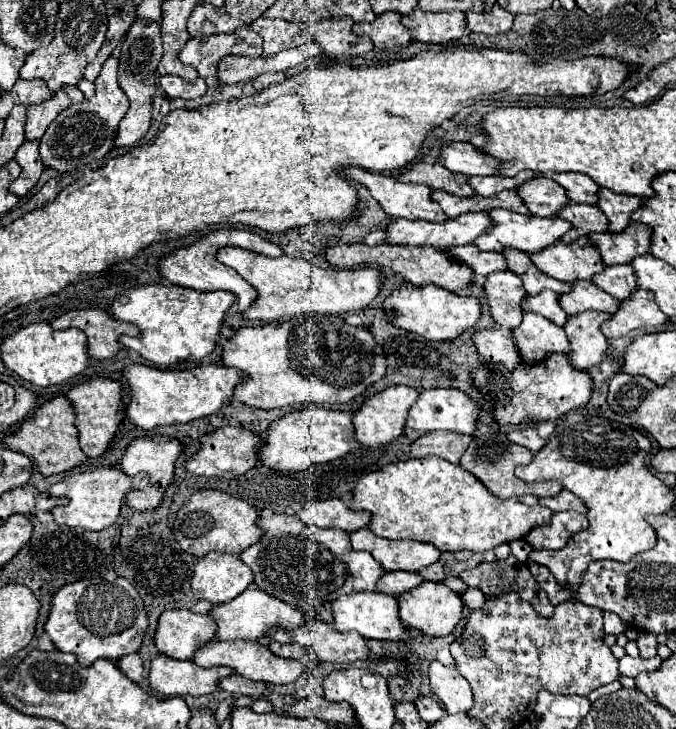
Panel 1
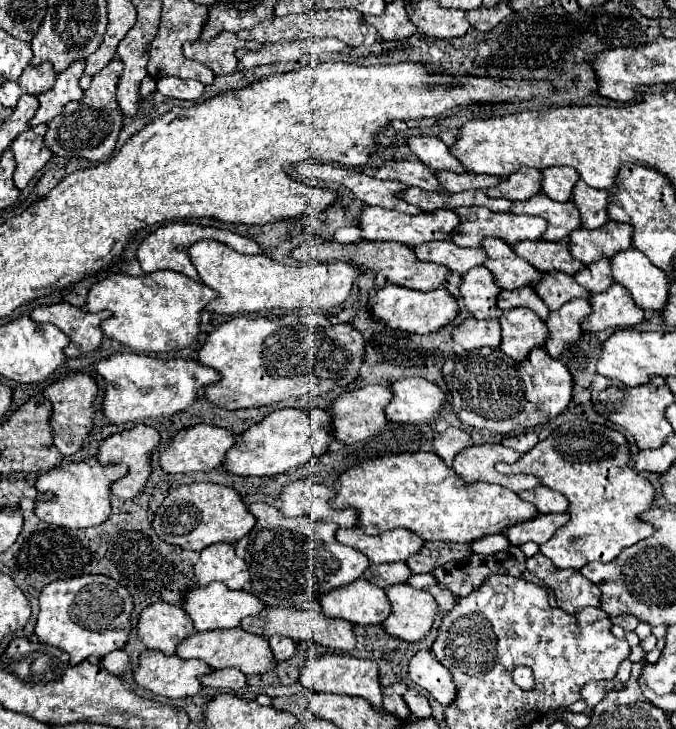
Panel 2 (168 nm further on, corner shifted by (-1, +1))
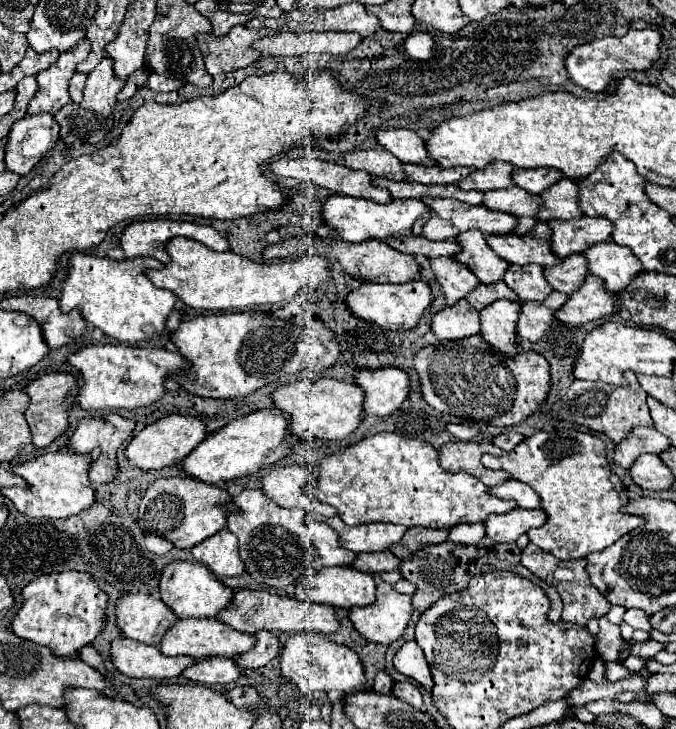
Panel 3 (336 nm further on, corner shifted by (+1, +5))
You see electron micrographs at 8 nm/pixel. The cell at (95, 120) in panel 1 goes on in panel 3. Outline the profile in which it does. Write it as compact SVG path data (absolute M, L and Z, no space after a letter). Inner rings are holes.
M104 57L98 67L88 73L86 79L86 87L84 87L84 99L80 103L68 103L64 105L54 117L60 125L60 139L64 143L74 143L74 141L82 141L82 143L100 143L114 125L114 117L112 117L112 109L118 103L116 95L120 93L120 89L124 87L124 79L116 79L114 71L112 71L112 59Z

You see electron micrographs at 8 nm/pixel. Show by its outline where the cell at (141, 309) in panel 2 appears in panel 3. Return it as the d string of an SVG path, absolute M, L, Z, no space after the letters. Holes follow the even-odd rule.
M74 253L70 257L72 271L68 273L62 295L60 295L60 309L64 313L72 309L80 309L82 317L104 331L108 337L118 339L120 343L140 343L148 339L156 339L166 331L166 319L170 313L176 311L180 299L170 291L156 287L146 271L164 267L158 259L152 257L136 257L124 261L100 259L94 255Z

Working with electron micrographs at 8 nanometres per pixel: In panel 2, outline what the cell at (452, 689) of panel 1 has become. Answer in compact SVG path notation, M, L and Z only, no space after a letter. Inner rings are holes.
M420 649L410 659L408 677L414 685L428 691L440 705L446 705L450 699L454 699L456 687L450 679L450 673L426 649Z

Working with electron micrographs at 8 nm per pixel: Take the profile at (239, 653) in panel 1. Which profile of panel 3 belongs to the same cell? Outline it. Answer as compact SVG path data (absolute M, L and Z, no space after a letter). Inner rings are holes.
M180 619L172 631L164 635L164 641L160 643L160 651L164 655L190 655L194 659L204 657L236 657L244 651L250 651L252 645L256 645L254 635L244 635L226 623L220 623L218 619Z

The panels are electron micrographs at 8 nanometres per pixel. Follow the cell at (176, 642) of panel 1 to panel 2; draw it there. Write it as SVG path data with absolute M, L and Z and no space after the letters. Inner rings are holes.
M152 603L140 613L136 633L148 649L174 655L176 645L194 633L194 625L178 605Z

